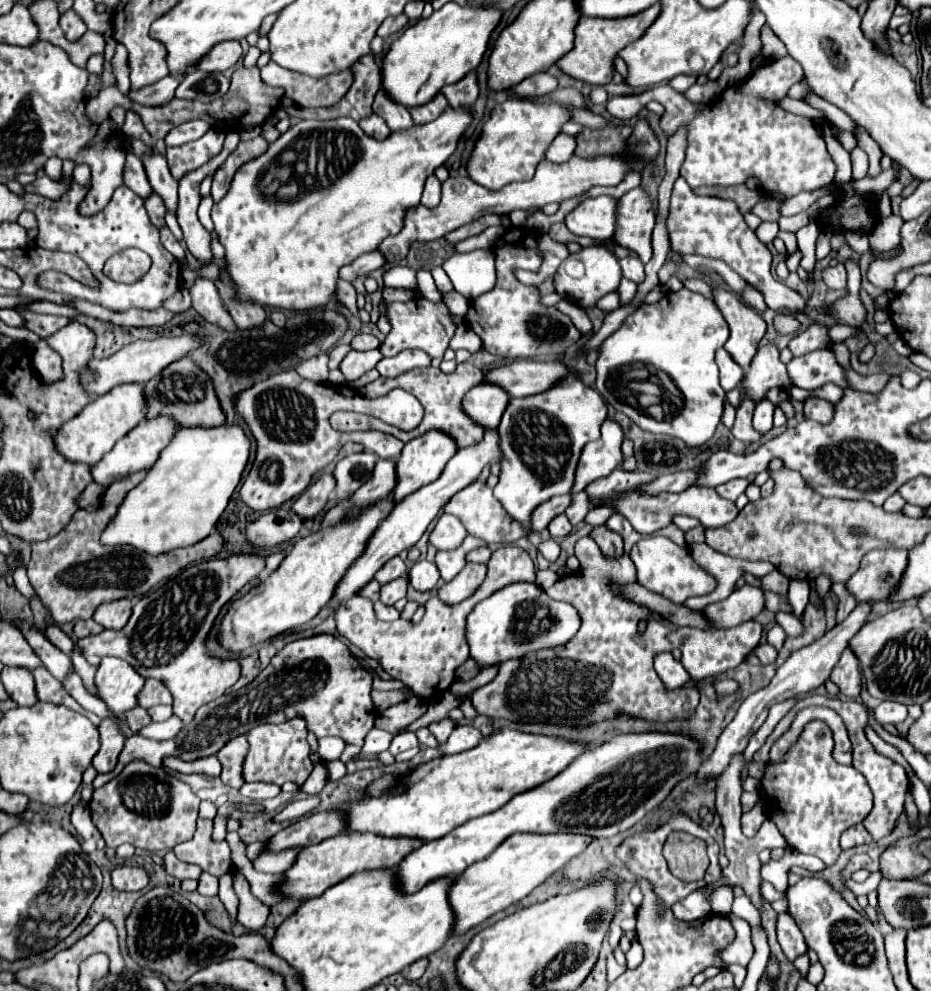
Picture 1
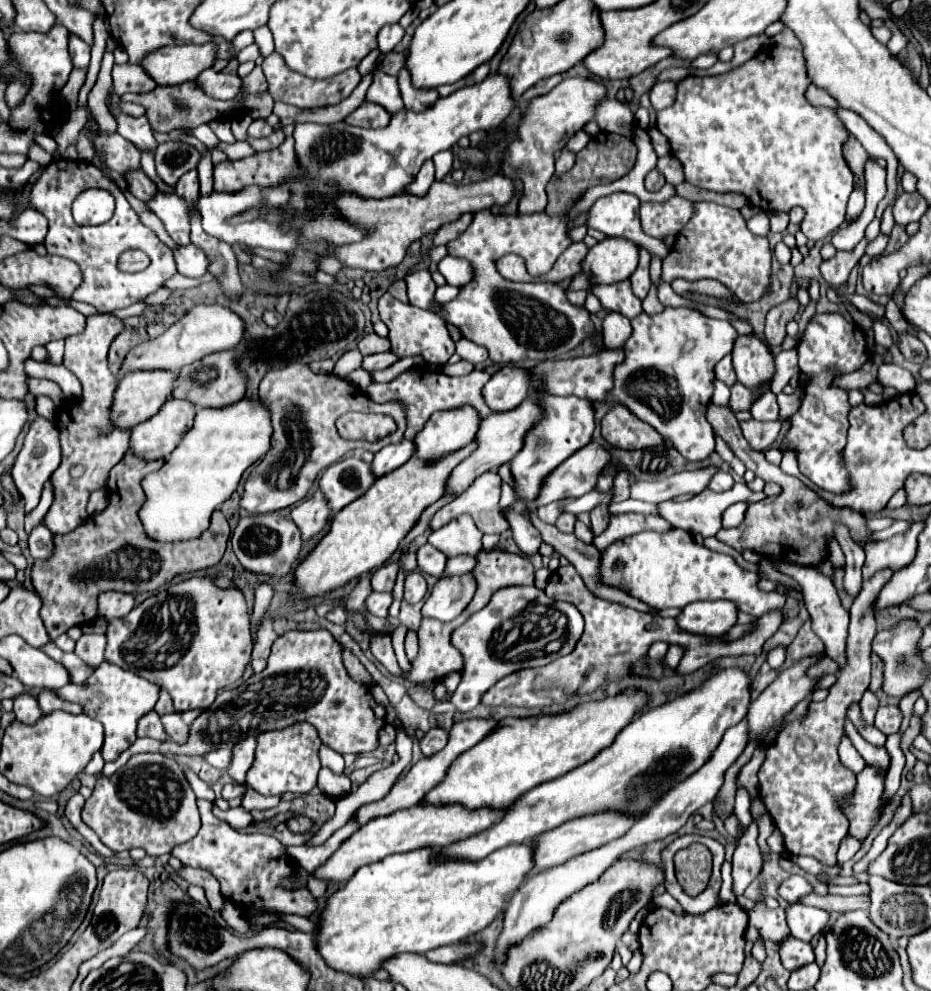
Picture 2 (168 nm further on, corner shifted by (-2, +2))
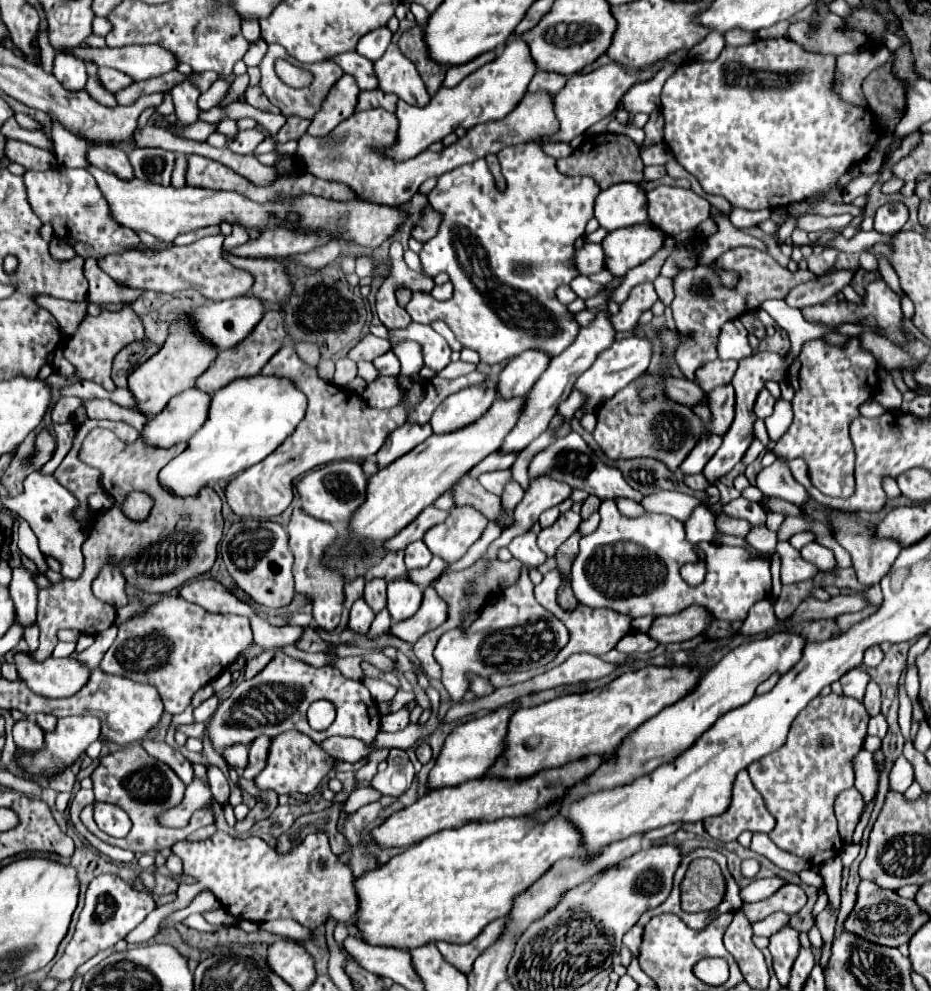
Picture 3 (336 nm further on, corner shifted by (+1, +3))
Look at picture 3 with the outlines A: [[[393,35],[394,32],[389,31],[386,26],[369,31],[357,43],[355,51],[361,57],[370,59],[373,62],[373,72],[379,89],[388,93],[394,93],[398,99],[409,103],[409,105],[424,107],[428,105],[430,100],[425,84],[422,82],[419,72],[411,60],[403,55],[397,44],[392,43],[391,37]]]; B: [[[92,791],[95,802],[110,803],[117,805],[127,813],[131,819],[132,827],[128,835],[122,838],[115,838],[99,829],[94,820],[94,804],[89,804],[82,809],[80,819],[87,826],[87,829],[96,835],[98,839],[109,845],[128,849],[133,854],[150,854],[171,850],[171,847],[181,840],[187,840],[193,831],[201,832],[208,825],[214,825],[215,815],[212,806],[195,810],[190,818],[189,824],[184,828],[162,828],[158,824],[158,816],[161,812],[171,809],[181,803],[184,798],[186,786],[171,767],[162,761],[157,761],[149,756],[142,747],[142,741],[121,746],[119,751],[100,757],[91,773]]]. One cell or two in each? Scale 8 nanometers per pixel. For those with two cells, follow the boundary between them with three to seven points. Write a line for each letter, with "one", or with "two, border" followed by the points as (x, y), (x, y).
A: two, border (391, 41), (384, 53), (373, 62)
B: one

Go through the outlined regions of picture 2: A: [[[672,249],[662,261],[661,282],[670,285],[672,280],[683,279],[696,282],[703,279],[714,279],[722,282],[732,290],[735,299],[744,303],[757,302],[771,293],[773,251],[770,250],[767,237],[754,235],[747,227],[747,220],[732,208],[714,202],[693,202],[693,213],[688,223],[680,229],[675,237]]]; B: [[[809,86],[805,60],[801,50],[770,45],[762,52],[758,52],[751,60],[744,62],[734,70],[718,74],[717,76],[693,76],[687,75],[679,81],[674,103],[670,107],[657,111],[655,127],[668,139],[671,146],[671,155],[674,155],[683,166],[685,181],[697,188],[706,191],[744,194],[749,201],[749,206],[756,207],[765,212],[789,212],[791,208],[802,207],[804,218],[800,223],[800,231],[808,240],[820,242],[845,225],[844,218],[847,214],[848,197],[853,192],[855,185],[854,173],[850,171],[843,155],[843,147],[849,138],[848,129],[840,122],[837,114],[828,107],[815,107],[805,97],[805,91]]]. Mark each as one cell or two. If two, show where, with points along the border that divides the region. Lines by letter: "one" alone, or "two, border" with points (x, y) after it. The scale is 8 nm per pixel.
A: one
B: one

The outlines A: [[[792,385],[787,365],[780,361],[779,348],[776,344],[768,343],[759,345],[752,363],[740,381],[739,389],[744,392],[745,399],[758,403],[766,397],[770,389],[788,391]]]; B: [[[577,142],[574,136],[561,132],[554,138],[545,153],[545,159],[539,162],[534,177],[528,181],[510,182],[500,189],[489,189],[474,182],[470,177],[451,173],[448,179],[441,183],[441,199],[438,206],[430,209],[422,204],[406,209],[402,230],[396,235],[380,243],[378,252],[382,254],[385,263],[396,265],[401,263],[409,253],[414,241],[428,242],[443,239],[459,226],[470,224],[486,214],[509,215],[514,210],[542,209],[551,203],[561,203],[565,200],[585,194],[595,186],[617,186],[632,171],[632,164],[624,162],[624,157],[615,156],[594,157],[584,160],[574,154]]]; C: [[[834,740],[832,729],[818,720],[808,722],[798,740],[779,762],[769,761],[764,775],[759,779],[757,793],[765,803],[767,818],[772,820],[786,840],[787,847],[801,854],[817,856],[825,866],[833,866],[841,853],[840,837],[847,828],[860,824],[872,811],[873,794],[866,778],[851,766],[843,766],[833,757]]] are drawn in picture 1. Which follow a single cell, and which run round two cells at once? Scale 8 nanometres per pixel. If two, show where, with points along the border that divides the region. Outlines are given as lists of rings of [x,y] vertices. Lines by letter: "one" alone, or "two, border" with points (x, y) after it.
A: one
B: two, border (575, 155), (572, 155), (564, 163), (554, 163), (545, 159)
C: one

